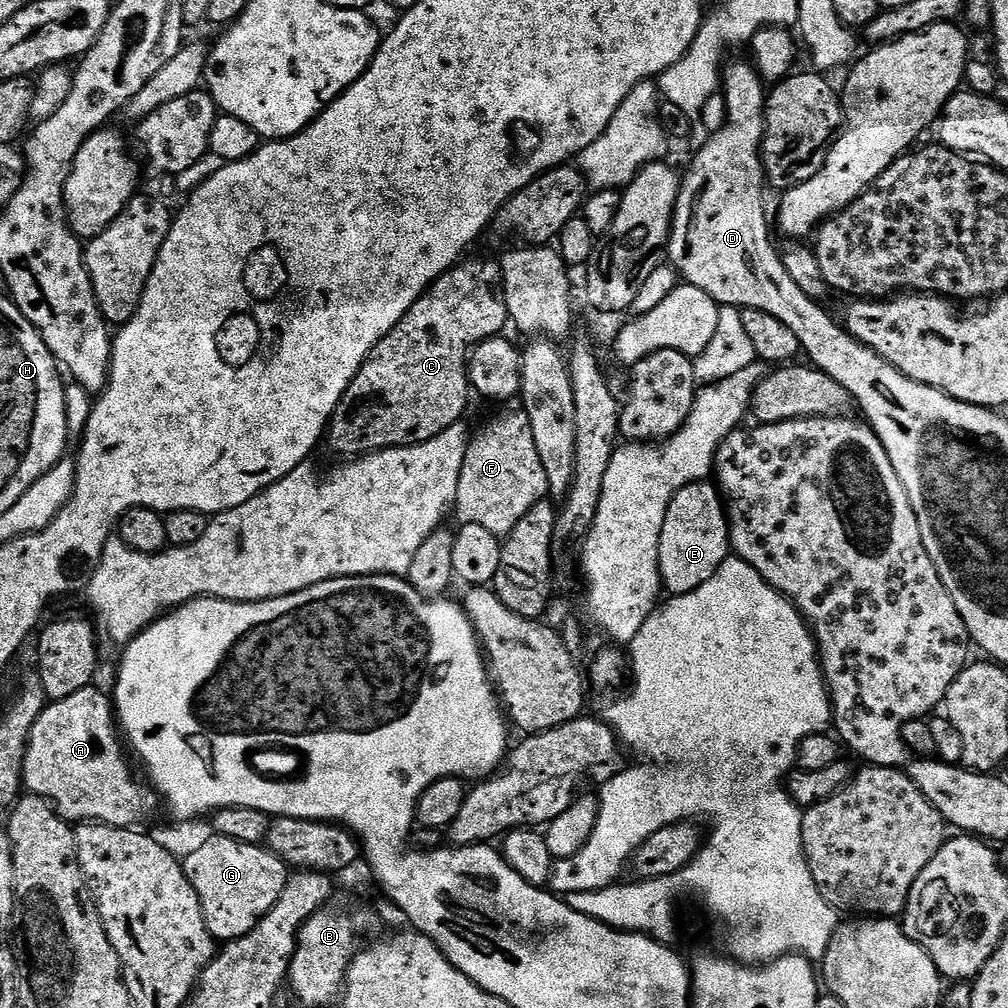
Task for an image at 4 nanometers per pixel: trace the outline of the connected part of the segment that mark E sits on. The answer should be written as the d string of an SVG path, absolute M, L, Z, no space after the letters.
M715 483L687 484L670 502L660 539L660 578L672 596L681 596L706 582L730 555L730 517Z

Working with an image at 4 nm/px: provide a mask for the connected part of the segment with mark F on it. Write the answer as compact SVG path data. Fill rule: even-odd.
M517 410L490 421L477 436L475 433L469 439L454 514L461 525L484 526L495 536L506 538L550 491L528 413Z

